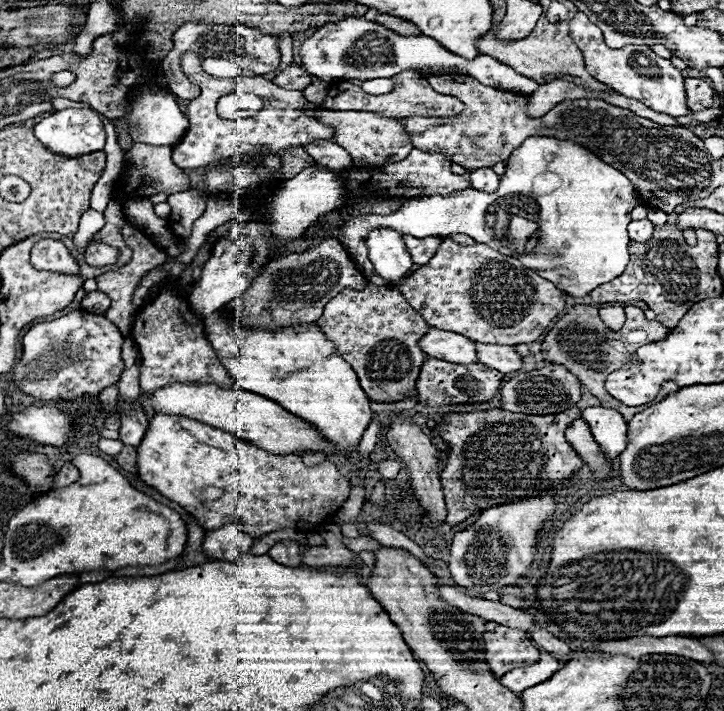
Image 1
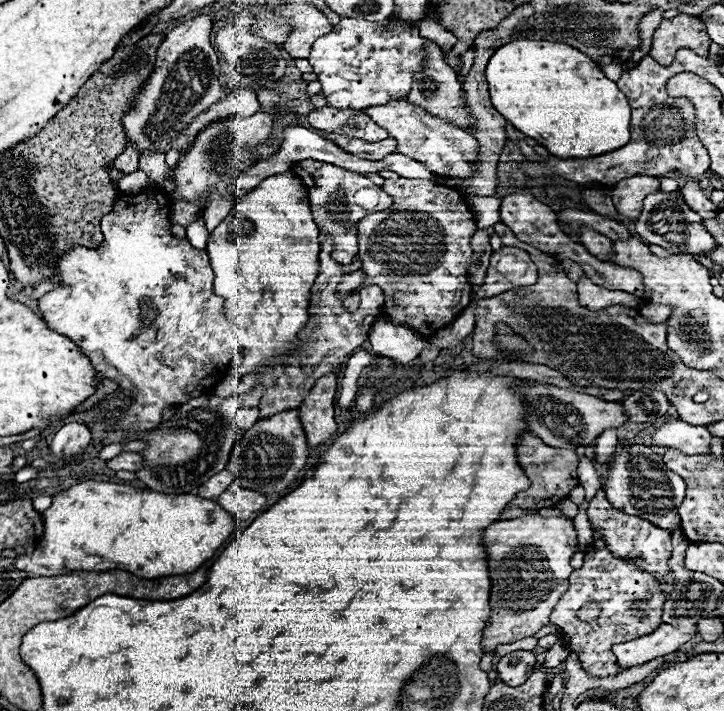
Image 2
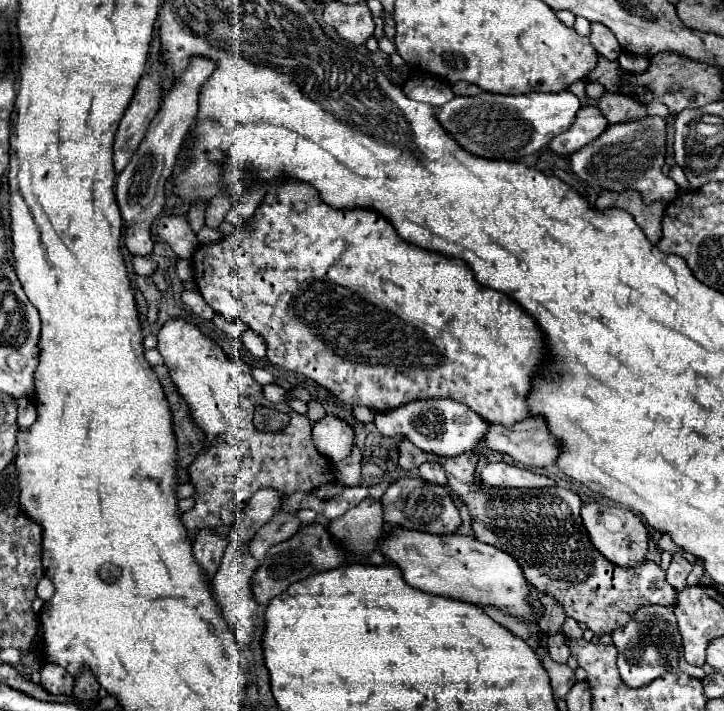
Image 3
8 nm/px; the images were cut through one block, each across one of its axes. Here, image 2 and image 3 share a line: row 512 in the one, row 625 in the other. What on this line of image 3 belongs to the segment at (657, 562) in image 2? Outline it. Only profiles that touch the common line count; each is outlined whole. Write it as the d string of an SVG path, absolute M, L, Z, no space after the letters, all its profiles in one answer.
M400 440L398 450L398 464L404 470L414 470L430 460L442 464L448 486L470 510L476 538L514 556L530 586L534 586L538 592L556 596L566 614L576 622L584 622L596 636L612 634L614 630L624 628L632 620L632 612L636 612L640 606L676 604L676 590L666 582L666 574L658 564L646 560L638 568L618 568L592 548L580 518L582 502L572 490L554 486L540 490L494 488L492 492L482 492L482 488L474 484L474 470L478 462L476 452L446 458L424 452L408 440Z

